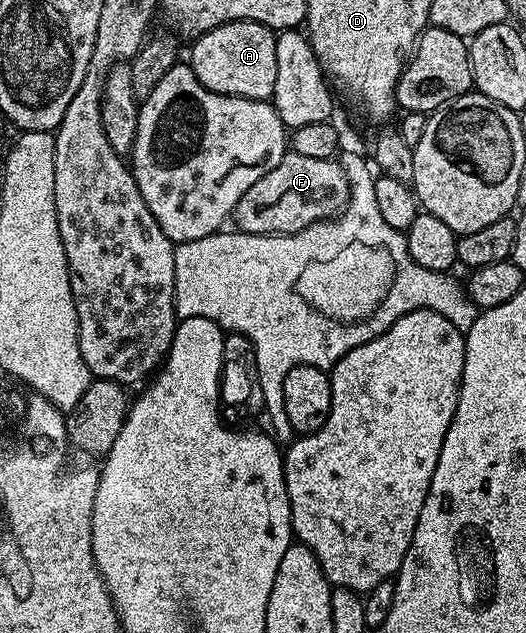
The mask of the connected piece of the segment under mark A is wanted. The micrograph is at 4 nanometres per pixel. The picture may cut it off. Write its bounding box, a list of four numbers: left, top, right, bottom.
[191,22,277,102]

